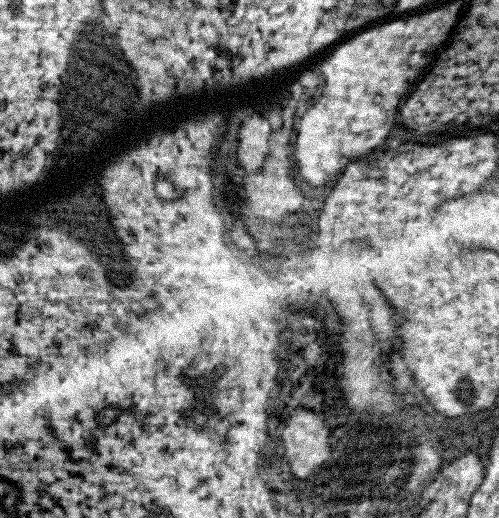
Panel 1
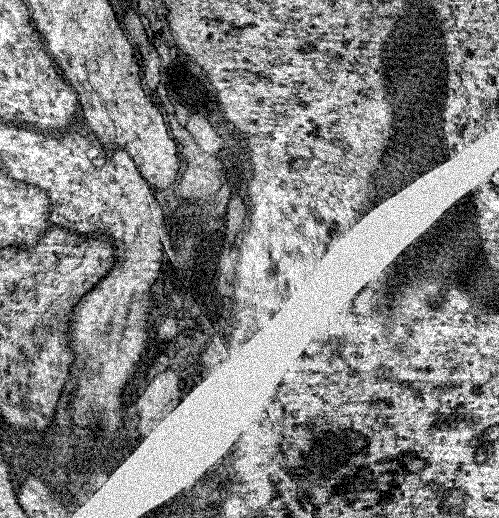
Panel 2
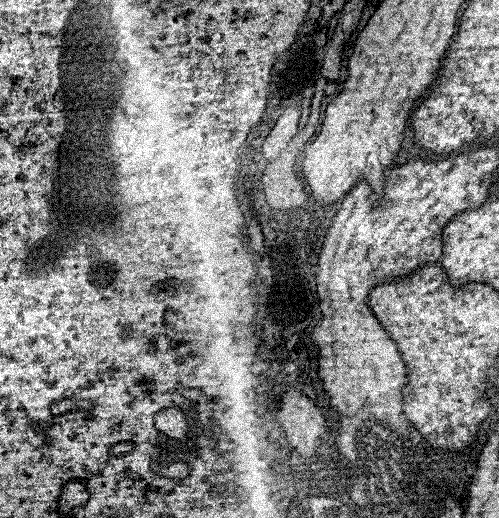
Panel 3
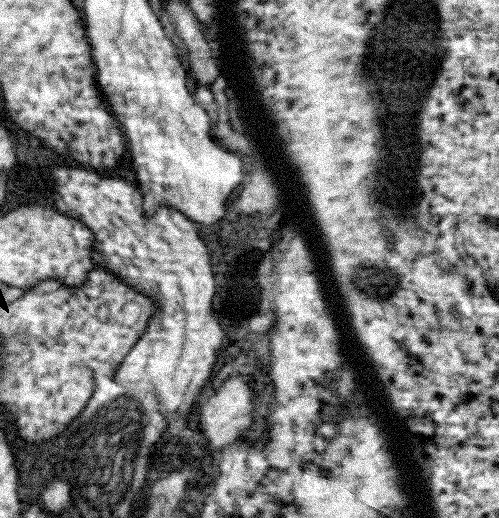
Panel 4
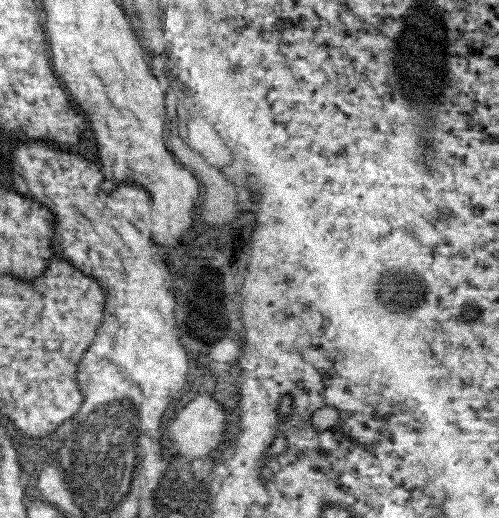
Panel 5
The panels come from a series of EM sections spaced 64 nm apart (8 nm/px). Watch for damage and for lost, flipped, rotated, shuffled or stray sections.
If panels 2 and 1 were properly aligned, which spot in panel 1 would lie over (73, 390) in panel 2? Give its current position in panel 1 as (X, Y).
(410, 393)

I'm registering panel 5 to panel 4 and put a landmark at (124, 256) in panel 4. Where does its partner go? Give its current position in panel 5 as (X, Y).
(81, 233)

